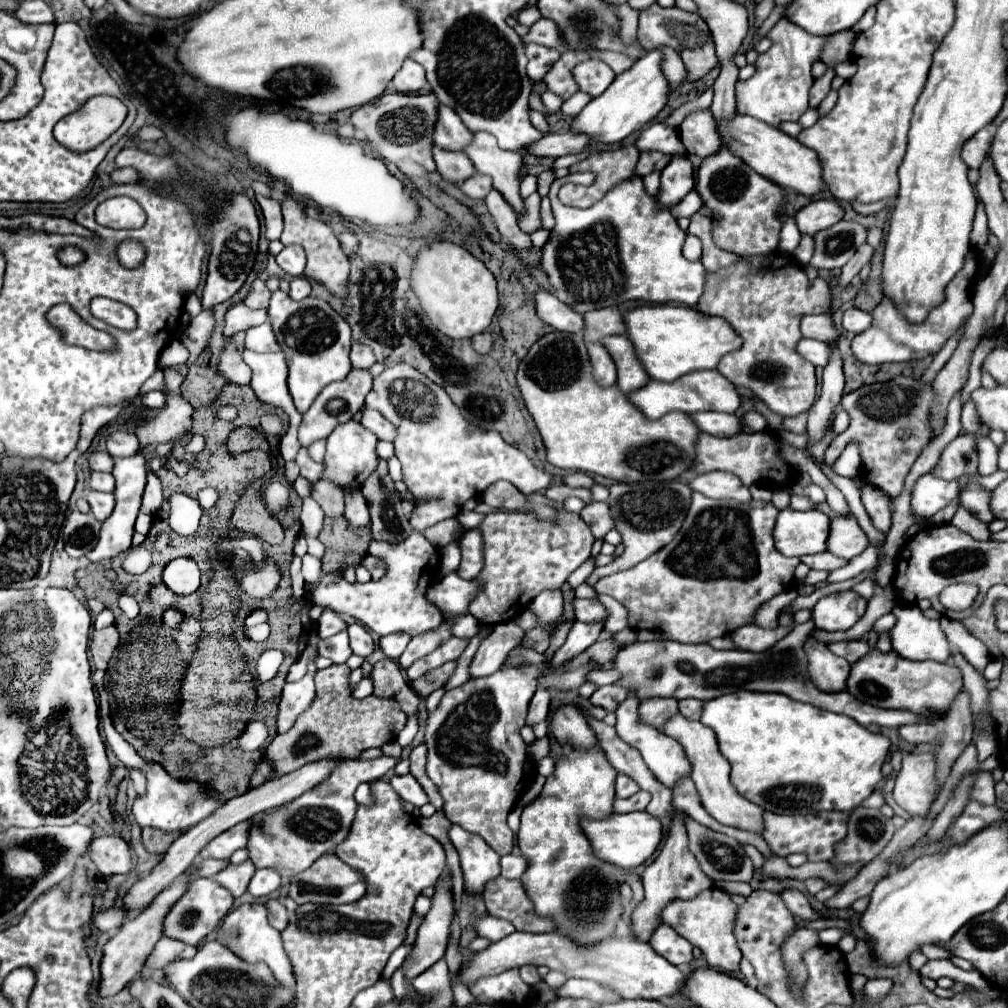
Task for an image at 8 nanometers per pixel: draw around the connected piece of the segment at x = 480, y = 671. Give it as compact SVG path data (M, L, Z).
M509 620L505 626L495 626L491 636L485 638L471 662L471 678L491 676L505 662L505 656L511 648L519 646L525 638L521 626L515 620Z

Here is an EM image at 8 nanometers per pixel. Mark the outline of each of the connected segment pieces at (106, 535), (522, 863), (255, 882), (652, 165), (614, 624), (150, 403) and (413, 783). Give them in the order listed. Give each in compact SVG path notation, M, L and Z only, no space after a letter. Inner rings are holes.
M135 454L135 456L129 456L129 458L115 458L115 468L113 468L113 476L117 480L117 486L115 486L115 510L113 514L103 522L101 526L101 536L99 536L99 542L97 546L87 554L87 558L91 562L99 562L99 560L107 560L107 558L115 558L117 554L125 552L131 548L131 536L133 536L133 524L135 524L135 518L139 514L139 508L141 508L141 496L143 496L143 490L145 490L145 484L147 484L147 462L145 462L145 456L143 454Z
M507 854L501 858L501 876L503 878L521 878L527 870L527 860L523 856Z
M263 868L257 870L255 876L251 878L249 894L253 894L255 898L267 898L273 896L279 888L281 888L281 876L271 868Z
M647 150L647 152L641 152L639 154L639 162L635 166L635 174L637 176L645 176L653 170L663 170L667 164L671 162L671 156L669 154L663 154L663 152L655 152L655 150Z
M597 594L597 600L605 606L607 610L607 620L605 620L605 630L609 634L615 634L623 628L627 628L627 610L623 608L621 602L617 602L615 598L607 596L607 594Z
M159 390L147 392L147 394L141 396L141 402L143 402L143 406L147 406L147 408L159 410L159 408L163 408L163 404L165 404L165 394L159 392Z
M407 774L407 776L393 776L391 778L391 786L395 788L395 792L405 802L411 802L417 808L421 808L421 806L425 806L429 802L427 794L423 792L423 788L419 786L419 782L411 774Z

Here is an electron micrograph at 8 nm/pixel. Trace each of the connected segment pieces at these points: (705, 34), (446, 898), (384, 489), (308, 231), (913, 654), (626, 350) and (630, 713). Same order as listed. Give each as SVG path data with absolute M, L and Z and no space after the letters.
M653 4L647 10L639 12L639 36L641 42L665 42L679 52L687 70L687 76L681 84L703 78L717 64L715 44L709 26L703 22L703 18L699 18L699 14L691 14L681 8L661 8L659 4Z
M443 874L439 878L439 882L435 884L435 896L433 896L433 906L429 910L429 914L423 918L423 924L419 926L419 932L417 932L417 940L415 940L415 948L413 952L409 954L409 958L405 960L405 964L395 970L393 978L391 978L391 984L393 984L393 990L397 994L399 1000L407 998L407 996L415 996L415 990L411 986L413 978L417 978L419 974L423 974L431 964L435 964L439 958L443 958L445 954L445 948L447 948L447 940L449 940L449 926L451 926L451 920L455 916L455 908L453 908L453 898L449 894L449 886L447 886L447 874Z
M381 460L379 468L365 480L361 491L369 506L371 532L375 540L401 542L411 534L413 528L403 516L401 496L395 490L385 460Z
M285 200L283 204L283 218L285 218L285 230L281 236L281 242L287 244L301 244L307 252L307 270L305 276L311 280L321 282L323 286L327 286L335 296L343 296L347 294L345 284L347 284L347 276L349 276L349 260L343 254L339 240L335 238L333 230L329 224L319 222L311 216L305 214L305 210L295 202L295 200Z
M897 604L893 608L893 614L897 616L897 624L891 628L891 644L897 654L911 660L937 660L937 662L949 662L951 660L951 646L939 626L937 620L929 620L923 616L919 606L913 604Z
M607 336L601 340L601 344L607 348L607 352L611 354L613 362L617 366L617 386L625 394L647 384L649 376L643 370L643 366L639 364L635 350L633 350L631 342L627 340L627 336Z
M635 696L625 698L625 700L619 704L617 712L615 712L615 714L617 714L615 730L617 730L617 734L619 734L621 738L625 738L627 744L631 744L631 748L637 748L637 750L641 752L643 762L645 762L647 768L653 772L653 776L655 776L657 780L661 780L665 786L671 788L671 786L673 786L673 784L675 784L683 774L691 772L689 760L687 760L683 748L679 746L679 742L675 742L675 740L669 738L667 734L659 732L657 728L647 726L645 722L641 722L637 710L639 710L639 700L637 700Z

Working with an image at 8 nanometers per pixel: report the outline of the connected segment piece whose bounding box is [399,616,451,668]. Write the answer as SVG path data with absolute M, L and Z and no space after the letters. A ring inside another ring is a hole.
M445 616L443 624L441 624L441 628L437 632L429 632L429 634L423 634L423 636L415 636L407 644L405 652L399 658L399 666L401 668L409 668L417 658L429 654L431 650L435 650L447 638L451 638L451 632L449 632L449 626L447 626L447 616Z

